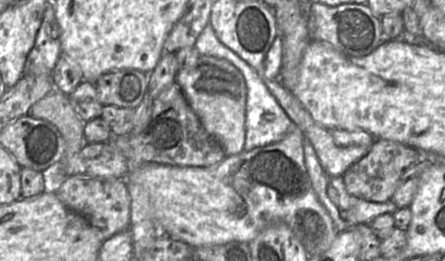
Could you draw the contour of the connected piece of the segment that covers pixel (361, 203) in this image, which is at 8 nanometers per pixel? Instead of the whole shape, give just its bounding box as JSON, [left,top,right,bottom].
[329,176,398,225]

